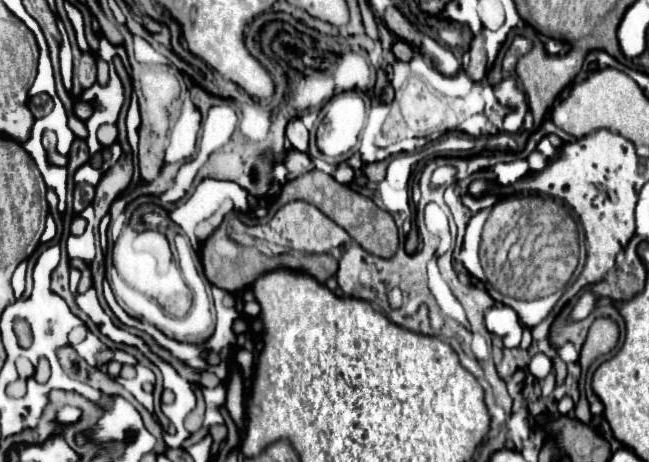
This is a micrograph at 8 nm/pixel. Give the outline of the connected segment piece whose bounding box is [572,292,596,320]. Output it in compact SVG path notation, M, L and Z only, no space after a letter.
M584 292L580 302L576 304L576 308L572 310L572 320L580 320L580 314L590 314L594 302L596 302L596 296L590 294L590 292Z

